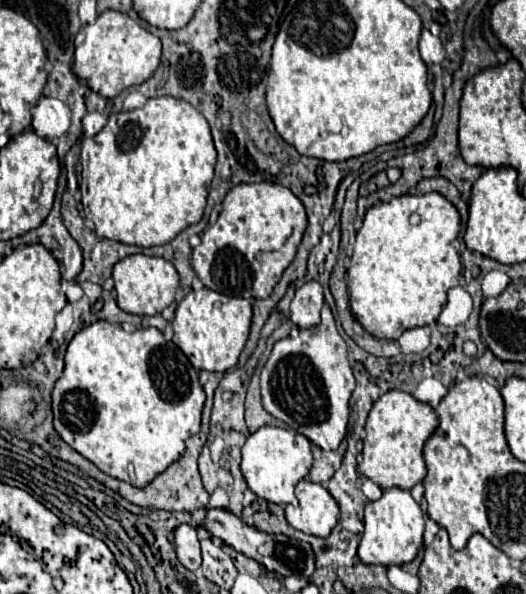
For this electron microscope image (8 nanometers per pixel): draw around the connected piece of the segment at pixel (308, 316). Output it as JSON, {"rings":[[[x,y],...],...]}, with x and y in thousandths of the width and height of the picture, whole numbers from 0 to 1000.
{"rings":[[[578,475],[551,512],[555,542],[567,552],[589,552],[608,542],[608,519],[616,512],[616,488],[605,475]]]}

